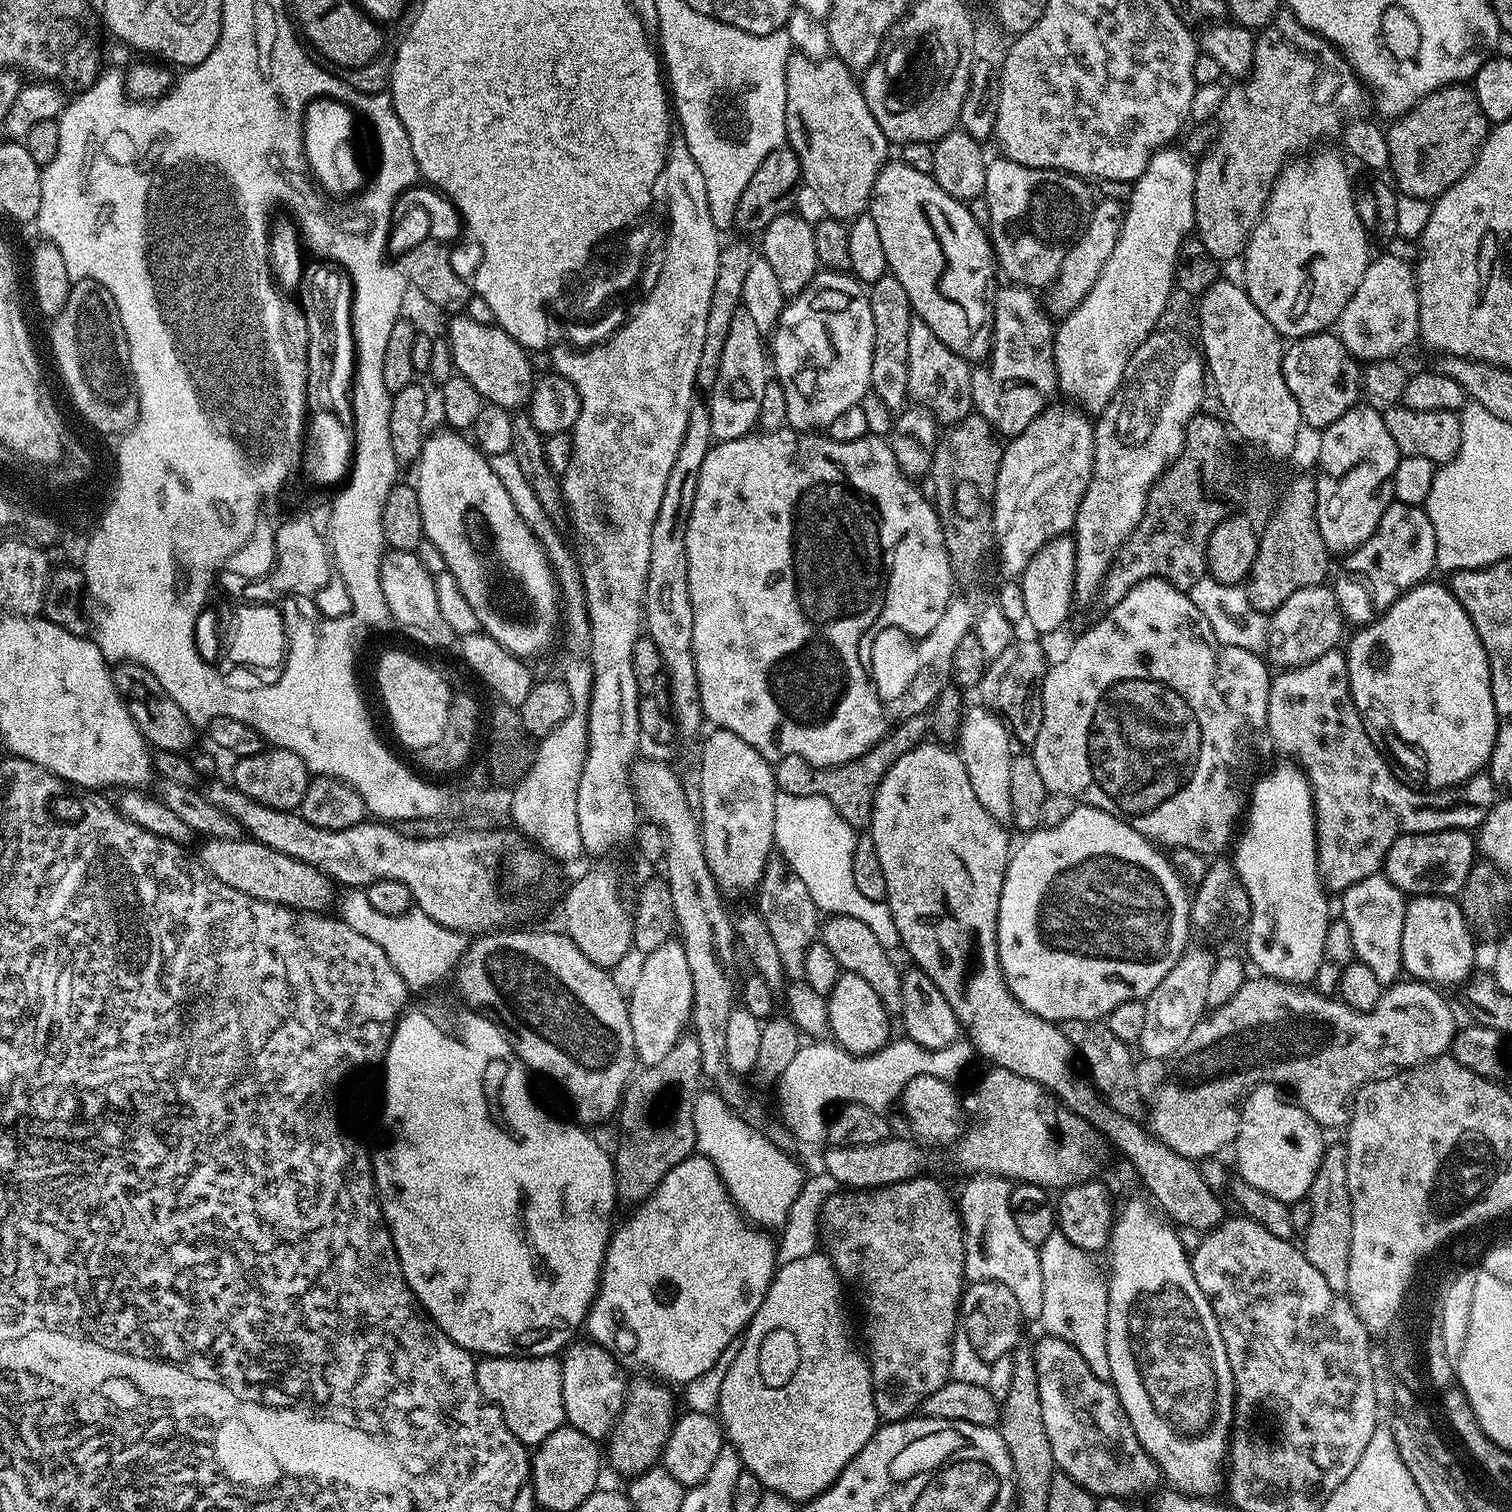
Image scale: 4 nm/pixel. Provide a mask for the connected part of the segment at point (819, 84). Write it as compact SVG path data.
M794 54L786 62L786 130L787 147L794 150L800 160L800 175L803 183L820 199L829 217L851 222L867 213L868 203L878 174L889 163L890 141L878 126L866 98L862 84L854 77L853 69L835 58L811 60L809 56Z

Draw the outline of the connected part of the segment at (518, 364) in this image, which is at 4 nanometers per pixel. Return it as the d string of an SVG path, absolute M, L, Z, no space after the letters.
M466 314L453 315L449 320L452 321L448 324L446 339L453 369L464 376L487 403L509 410L519 409L529 399L534 383L534 369L526 349L495 323L474 322L474 318Z

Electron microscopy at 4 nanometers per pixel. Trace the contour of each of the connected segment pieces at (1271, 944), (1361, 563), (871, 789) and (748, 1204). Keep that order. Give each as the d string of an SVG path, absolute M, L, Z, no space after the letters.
M1284 762L1281 768L1276 768L1269 774L1265 780L1257 779L1254 787L1250 792L1250 803L1246 808L1246 820L1248 816L1248 825L1239 833L1238 839L1235 841L1236 853L1230 856L1230 863L1236 870L1236 877L1242 882L1242 886L1248 895L1250 902L1250 918L1248 919L1248 927L1246 935L1248 935L1248 956L1247 959L1260 967L1259 971L1263 975L1274 979L1281 980L1283 984L1294 984L1297 986L1308 986L1315 981L1318 974L1318 966L1322 963L1322 946L1326 943L1326 930L1330 923L1330 915L1328 916L1328 900L1326 889L1320 882L1320 871L1318 870L1318 862L1316 861L1316 807L1312 801L1312 787L1308 785L1308 777L1305 776L1303 768L1292 762Z
M1393 502L1382 514L1376 533L1353 552L1343 557L1344 565L1336 576L1334 591L1338 598L1340 613L1344 615L1345 621L1352 626L1363 626L1372 624L1378 617L1392 605L1404 592L1423 584L1429 579L1428 576L1436 568L1436 539L1434 538L1434 526L1430 522L1428 513L1419 504L1401 504Z
M927 715L911 716L899 721L897 728L887 733L883 740L858 758L854 758L845 764L835 764L833 768L818 768L814 764L808 764L806 758L798 758L798 754L790 754L786 758L775 761L776 786L779 791L795 796L821 796L838 810L838 814L849 826L857 830L867 829L872 822L872 807L874 806L874 794L890 766L902 758L910 749L925 739L924 731L930 728L930 720Z
M696 1140L696 1152L709 1160L716 1167L716 1173L724 1184L724 1189L731 1196L736 1207L744 1214L745 1220L764 1230L780 1230L790 1214L790 1208L806 1179L791 1155L783 1152L773 1142L763 1140Z

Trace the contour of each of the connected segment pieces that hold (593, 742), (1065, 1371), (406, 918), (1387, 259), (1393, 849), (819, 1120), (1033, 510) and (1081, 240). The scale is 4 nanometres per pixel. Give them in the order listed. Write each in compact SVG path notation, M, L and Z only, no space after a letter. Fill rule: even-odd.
M673 131L672 141L668 144L668 156L664 159L662 174L658 174L655 195L664 199L666 209L666 239L664 242L664 260L660 263L660 273L651 290L635 305L634 311L621 324L620 329L613 332L607 340L585 347L585 352L575 352L564 344L553 343L550 348L552 367L555 375L566 378L574 386L580 399L580 409L576 424L572 427L572 453L566 470L559 477L560 494L563 507L566 509L566 520L572 523L572 532L576 535L575 547L578 549L580 577L584 581L586 610L589 612L592 658L593 688L590 694L588 716L588 752L582 766L581 778L578 781L577 816L578 832L581 835L581 846L589 856L604 856L611 848L619 846L623 840L631 841L638 827L638 809L633 796L633 788L629 779L629 771L637 759L636 751L640 748L642 733L640 730L640 685L634 674L632 651L634 642L642 635L642 605L644 603L644 587L650 570L650 534L654 522L658 518L658 506L662 506L662 490L666 488L666 478L670 478L670 466L674 466L674 458L678 458L678 446L682 446L682 438L686 434L688 415L693 397L697 395L695 374L702 353L703 338L706 329L706 314L709 313L711 295L714 294L715 276L718 274L719 254L722 247L721 233L714 226L714 218L710 218L710 206L706 198L706 181L702 179L702 170L698 170L698 162L694 162L694 154L690 154L690 146L686 146L683 132Z
M1041 1335L1041 1340L1034 1344L1032 1357L1034 1370L1038 1370L1038 1398L1042 1402L1042 1426L1046 1426L1046 1438L1050 1438L1050 1450L1054 1454L1057 1469L1069 1476L1078 1486L1099 1498L1102 1496L1119 1496L1133 1498L1140 1496L1144 1488L1156 1490L1161 1487L1160 1467L1146 1454L1142 1442L1138 1442L1138 1434L1134 1434L1134 1426L1130 1426L1130 1418L1126 1418L1126 1410L1122 1410L1122 1402L1111 1383L1098 1378L1090 1366L1082 1359L1082 1354L1057 1336Z
M349 889L345 893L340 902L341 919L390 958L391 965L411 991L428 988L447 973L449 975L468 948L470 938L467 933L434 922L420 909L410 908L398 915L386 915L373 906L363 889Z
M1380 256L1369 263L1354 298L1346 302L1338 321L1338 335L1346 350L1357 361L1390 360L1399 357L1403 348L1417 343L1420 335L1420 307L1416 273L1411 263L1396 256Z
M1448 828L1445 832L1415 832L1400 836L1390 846L1384 859L1382 874L1399 892L1414 896L1459 897L1467 876L1478 860L1478 844L1471 831Z
M905 1036L891 1039L878 1051L870 1055L851 1055L839 1044L830 1040L814 1040L801 1045L794 1054L793 1061L786 1066L776 1083L778 1090L778 1116L782 1123L796 1135L806 1146L824 1142L828 1132L828 1113L826 1107L832 1104L858 1104L866 1106L875 1112L887 1113L889 1107L903 1097L906 1086L916 1077L930 1076L942 1078L943 1081L953 1083L955 1079L967 1068L975 1057L975 1049L970 1040L958 1038L949 1047L928 1049L918 1046L913 1040Z
M1079 407L1044 409L1022 434L1007 441L1000 457L1000 469L996 475L996 485L992 495L992 534L995 547L1000 548L1000 568L1005 577L1016 578L1026 570L1030 558L1042 550L1047 540L1071 533L1076 527L1078 506L1090 486L1094 466L1094 424Z
M1104 200L1092 209L1090 223L1079 233L1078 239L1069 247L1066 258L1060 267L1060 275L1047 289L1046 311L1053 318L1069 316L1083 302L1086 294L1098 282L1106 262L1110 262L1110 254L1114 254L1114 246L1118 246L1120 231L1124 225L1125 205L1116 200Z

